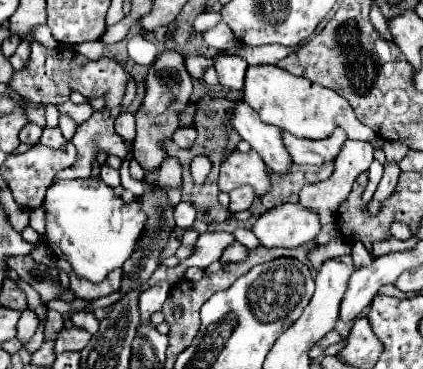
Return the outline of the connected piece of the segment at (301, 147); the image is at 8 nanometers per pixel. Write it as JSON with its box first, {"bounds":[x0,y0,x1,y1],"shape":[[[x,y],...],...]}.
{"bounds":[282,128,346,164],"shape":[[[336,128],[326,140],[302,140],[296,136],[290,136],[288,132],[282,132],[282,142],[292,156],[294,164],[324,164],[328,160],[334,160],[346,140],[346,132],[342,128]]]}

